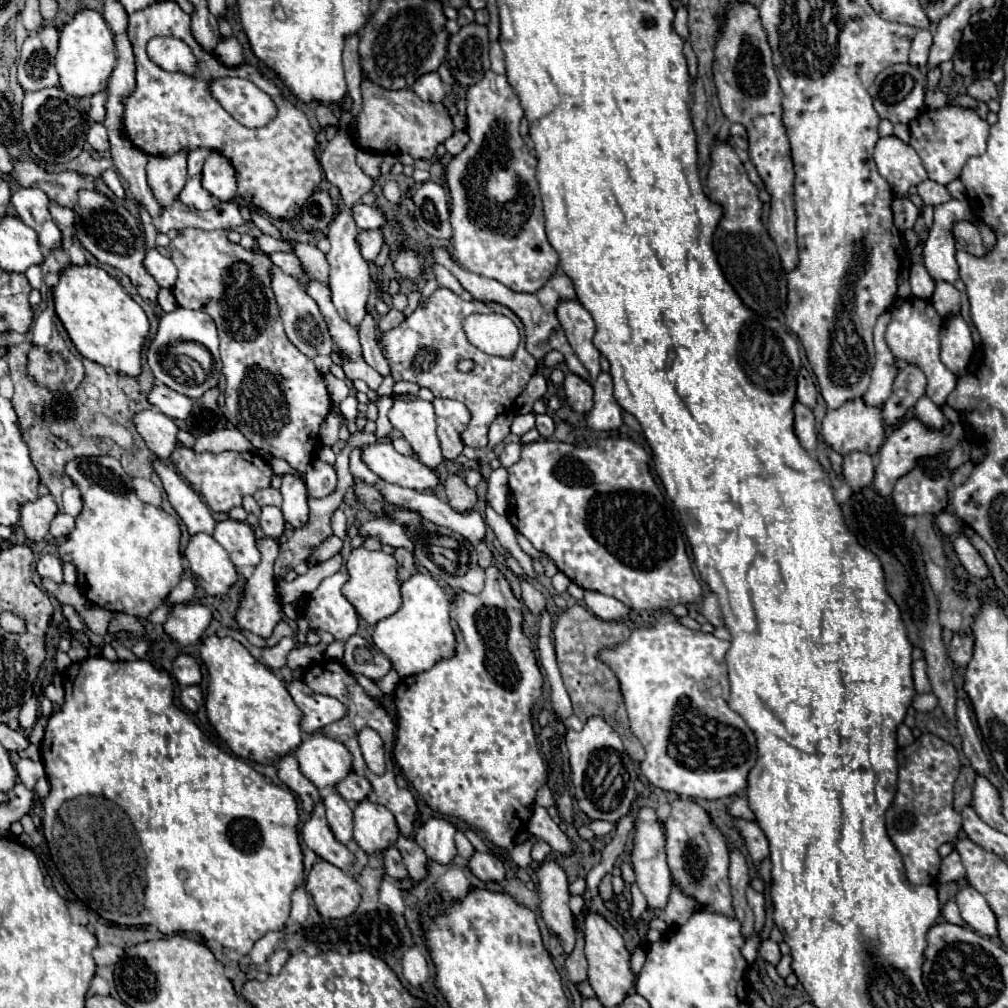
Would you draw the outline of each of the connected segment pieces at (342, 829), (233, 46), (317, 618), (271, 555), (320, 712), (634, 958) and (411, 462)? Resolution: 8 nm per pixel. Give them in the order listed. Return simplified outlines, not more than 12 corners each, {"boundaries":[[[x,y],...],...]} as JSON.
{"boundaries":[[[336,791],[324,799],[326,819],[340,843],[352,839],[352,809]],[[234,37],[220,41],[214,53],[226,67],[242,63],[242,47]],[[348,575],[326,577],[304,597],[310,629],[336,637],[328,657],[342,661],[358,615],[340,591]],[[256,539],[262,561],[246,579],[236,623],[268,639],[280,617],[272,571],[278,543]],[[302,679],[286,689],[308,735],[346,713],[338,699],[314,693]],[[636,947],[630,955],[632,973],[638,973],[646,961],[642,947]],[[388,441],[364,445],[362,461],[380,479],[434,489],[438,475]]]}

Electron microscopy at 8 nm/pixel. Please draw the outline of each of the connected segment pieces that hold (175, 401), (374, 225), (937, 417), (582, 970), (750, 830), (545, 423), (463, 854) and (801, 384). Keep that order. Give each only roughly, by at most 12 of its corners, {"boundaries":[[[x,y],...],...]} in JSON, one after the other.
{"boundaries":[[[154,385],[148,403],[170,419],[186,419],[192,399]],[[364,203],[352,207],[358,229],[378,229],[384,223],[382,211]],[[926,395],[914,413],[926,425],[942,429],[946,421],[940,407]],[[582,933],[566,959],[566,971],[576,985],[586,981]],[[734,817],[748,853],[758,865],[768,841],[756,821]],[[536,415],[536,429],[550,439],[554,421],[548,415]],[[462,831],[454,835],[457,857],[468,859],[474,847]],[[798,373],[796,399],[810,409],[816,405],[816,387],[810,373]]]}

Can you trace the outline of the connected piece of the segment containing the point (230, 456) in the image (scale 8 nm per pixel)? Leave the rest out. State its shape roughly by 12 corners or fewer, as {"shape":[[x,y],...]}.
{"shape":[[194,453],[170,461],[218,513],[270,487],[256,453]]}

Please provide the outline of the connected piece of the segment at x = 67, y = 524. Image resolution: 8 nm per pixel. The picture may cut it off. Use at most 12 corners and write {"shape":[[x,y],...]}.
{"shape":[[58,513],[50,525],[56,539],[70,535],[74,517]]}

